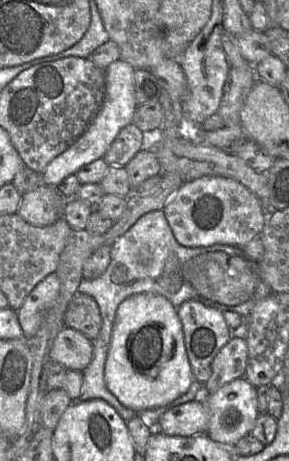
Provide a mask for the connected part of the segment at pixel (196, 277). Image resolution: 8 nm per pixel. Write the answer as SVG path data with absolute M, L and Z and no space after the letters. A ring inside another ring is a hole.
M163 209L147 212L117 238L112 245L111 261L106 271L96 279L83 278L78 292L95 299L102 326L97 338L92 340L92 360L82 371L81 395L73 402L102 399L117 412L121 412L118 408L123 404L108 390L104 371L116 312L123 300L134 294L154 293L166 297L175 307L195 300L220 311L236 312L246 319L257 302L273 293L261 277L259 263L249 257L242 246L213 244L185 247L175 239ZM143 245L148 245L151 251L148 262L140 261L139 249Z

